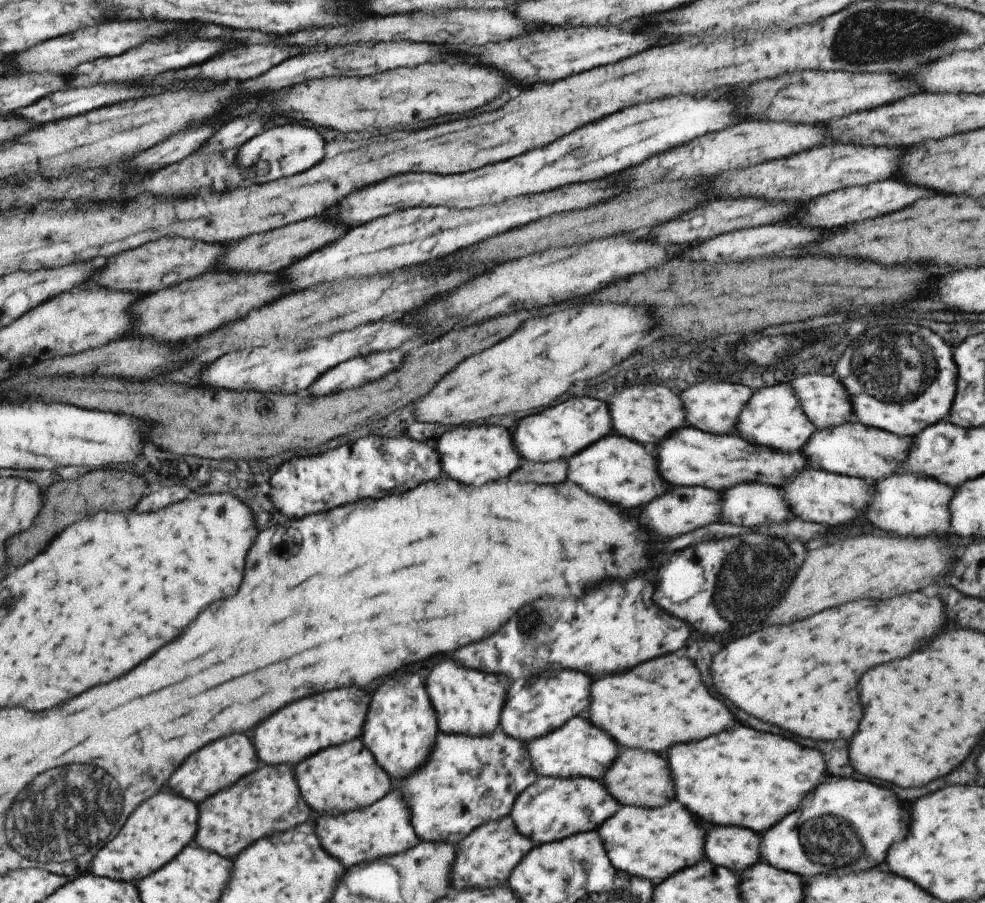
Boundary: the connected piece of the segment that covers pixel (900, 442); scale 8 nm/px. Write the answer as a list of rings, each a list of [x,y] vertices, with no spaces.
[[[851,421],[834,428],[817,430],[803,446],[802,452],[808,457],[810,468],[863,478],[870,483],[898,473],[912,445],[913,437],[898,436]]]

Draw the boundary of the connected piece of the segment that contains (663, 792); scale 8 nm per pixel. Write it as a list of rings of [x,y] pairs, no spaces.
[[[620,748],[619,755],[613,765],[606,771],[604,782],[611,795],[623,805],[656,808],[674,800],[674,780],[664,756],[646,750],[630,750]]]

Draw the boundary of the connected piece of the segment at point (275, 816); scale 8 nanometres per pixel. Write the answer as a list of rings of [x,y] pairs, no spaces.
[[[262,766],[260,770],[252,772],[252,776],[244,776],[242,780],[238,780],[232,788],[207,798],[204,804],[198,804],[198,808],[200,822],[196,842],[202,848],[218,852],[226,858],[236,858],[236,854],[248,848],[252,842],[274,836],[282,830],[296,828],[310,816],[310,808],[298,790],[292,768],[288,766]]]

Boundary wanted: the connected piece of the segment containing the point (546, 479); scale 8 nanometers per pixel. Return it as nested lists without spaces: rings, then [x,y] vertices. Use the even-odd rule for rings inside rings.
[[[560,459],[547,463],[528,462],[524,464],[510,476],[516,482],[534,482],[534,484],[560,484],[566,480],[568,472],[568,461]]]

